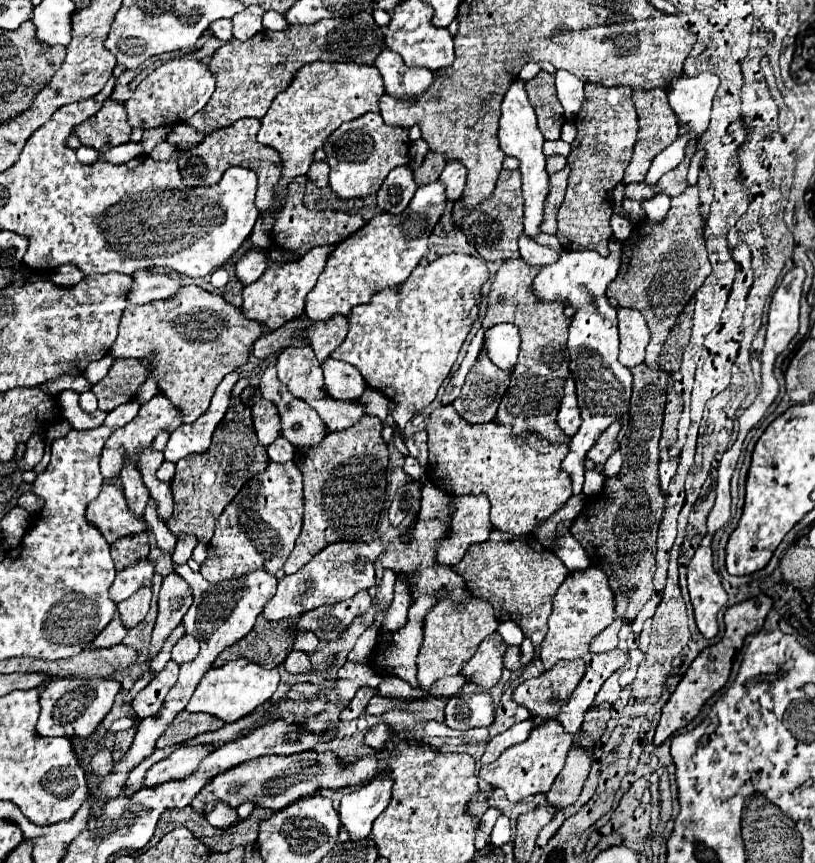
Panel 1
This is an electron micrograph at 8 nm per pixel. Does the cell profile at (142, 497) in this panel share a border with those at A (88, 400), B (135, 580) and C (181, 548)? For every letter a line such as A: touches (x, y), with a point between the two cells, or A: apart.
A: apart
B: apart
C: apart

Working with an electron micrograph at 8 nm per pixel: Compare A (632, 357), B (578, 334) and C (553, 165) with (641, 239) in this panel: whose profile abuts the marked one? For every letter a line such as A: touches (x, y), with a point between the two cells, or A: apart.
A: touches (646, 324)
B: touches (616, 273)
C: apart

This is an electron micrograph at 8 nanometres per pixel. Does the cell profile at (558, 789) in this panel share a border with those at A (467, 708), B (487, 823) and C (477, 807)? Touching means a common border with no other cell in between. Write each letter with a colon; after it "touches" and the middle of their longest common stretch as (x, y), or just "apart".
A: apart
B: apart
C: apart

